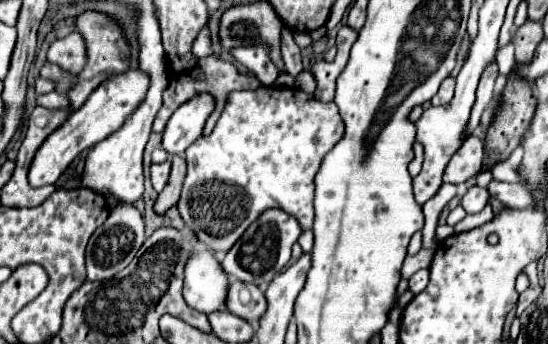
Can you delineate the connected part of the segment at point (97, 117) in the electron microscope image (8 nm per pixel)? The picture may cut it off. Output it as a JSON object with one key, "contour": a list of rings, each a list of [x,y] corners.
{"contour":[[[139,69],[125,71],[121,75],[113,75],[103,85],[99,85],[99,89],[95,89],[91,93],[91,97],[83,103],[83,107],[77,109],[67,119],[67,123],[63,123],[57,131],[53,131],[45,139],[45,143],[39,147],[39,151],[35,153],[35,159],[31,163],[31,169],[29,169],[29,183],[33,187],[53,185],[81,151],[97,145],[99,141],[103,141],[105,137],[109,137],[115,129],[119,129],[123,125],[123,121],[143,101],[147,87],[149,87],[149,77],[145,73],[141,73]]]}

